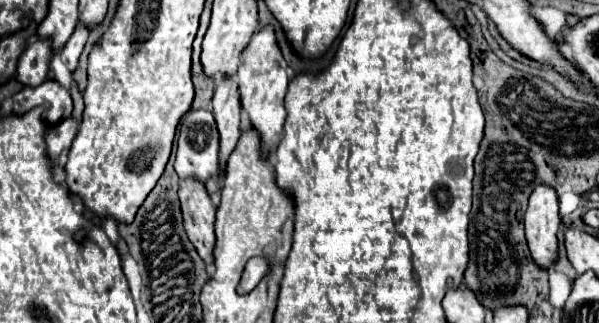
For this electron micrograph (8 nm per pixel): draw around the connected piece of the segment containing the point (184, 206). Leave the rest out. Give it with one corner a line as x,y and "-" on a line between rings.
181,180
179,182
179,198
181,198
181,210
183,210
187,236
193,242
193,246
197,248
199,256
205,260
205,264
209,268
213,268
217,206
213,204
205,186
199,186
197,182

